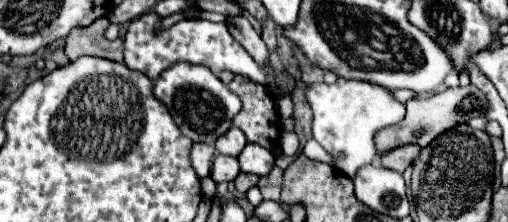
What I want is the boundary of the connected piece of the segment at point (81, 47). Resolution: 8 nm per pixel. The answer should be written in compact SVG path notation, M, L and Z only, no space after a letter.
M95 20L89 28L75 28L69 32L65 42L65 54L69 60L77 60L79 56L97 56L107 58L113 62L123 62L123 40L117 38L113 42L103 38L103 30L109 22L101 24L101 20Z

